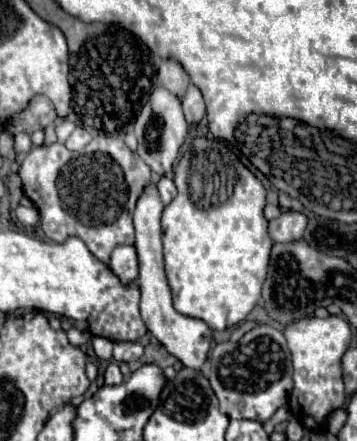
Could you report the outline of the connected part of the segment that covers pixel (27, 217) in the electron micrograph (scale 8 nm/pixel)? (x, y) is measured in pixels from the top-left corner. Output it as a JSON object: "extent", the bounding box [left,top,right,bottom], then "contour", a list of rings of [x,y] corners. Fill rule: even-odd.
{"extent":[16,205,40,227],"contour":[[[22,205],[16,209],[16,217],[26,227],[34,227],[38,223],[38,219],[40,219],[38,211],[34,207],[22,207]]]}

